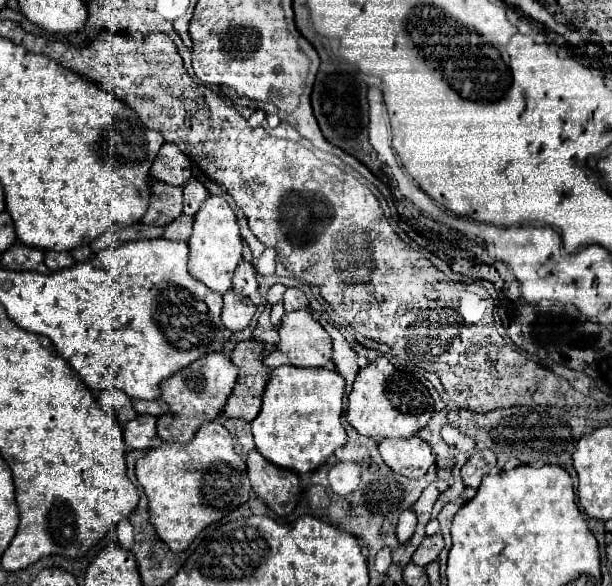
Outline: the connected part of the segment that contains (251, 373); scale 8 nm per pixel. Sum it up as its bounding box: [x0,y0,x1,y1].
[223,341,271,421]

